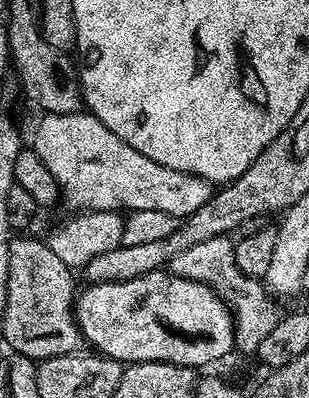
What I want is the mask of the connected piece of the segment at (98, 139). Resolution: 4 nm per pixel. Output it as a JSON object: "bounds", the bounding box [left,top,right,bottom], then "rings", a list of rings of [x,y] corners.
{"bounds":[32,113,211,220],"rings":[[[43,113],[41,117],[34,130],[32,148],[48,164],[48,172],[56,176],[61,201],[74,209],[71,211],[159,210],[181,220],[210,199],[211,183],[195,174],[176,172],[176,168],[164,168],[164,164],[148,160],[144,152],[136,152],[132,144],[124,144],[112,128],[104,128],[92,113]]]}

